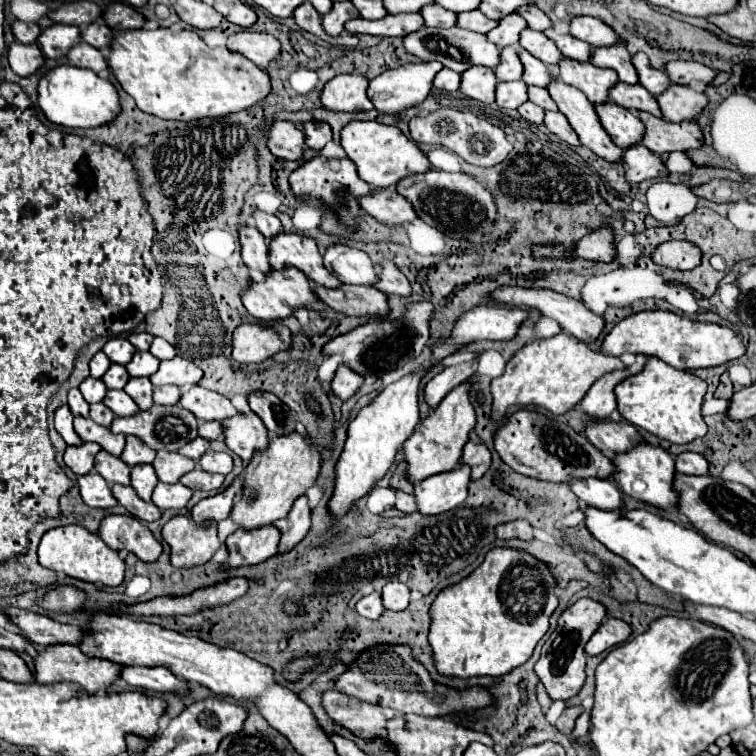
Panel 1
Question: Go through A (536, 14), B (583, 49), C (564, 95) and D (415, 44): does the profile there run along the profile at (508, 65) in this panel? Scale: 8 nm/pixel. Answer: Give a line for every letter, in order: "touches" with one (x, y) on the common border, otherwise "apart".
A: apart
B: apart
C: apart
D: touches (499, 58)

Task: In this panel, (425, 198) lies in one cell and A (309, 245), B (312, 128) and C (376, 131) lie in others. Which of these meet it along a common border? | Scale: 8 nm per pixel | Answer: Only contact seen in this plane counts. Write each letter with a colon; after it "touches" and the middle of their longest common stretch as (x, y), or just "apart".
A: apart
B: apart
C: touches (412, 174)

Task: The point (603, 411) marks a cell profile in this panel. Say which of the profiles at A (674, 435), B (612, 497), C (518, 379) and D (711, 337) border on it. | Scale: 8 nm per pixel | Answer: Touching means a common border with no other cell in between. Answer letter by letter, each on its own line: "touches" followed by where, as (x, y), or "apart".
A: touches (623, 381)
B: apart
C: touches (598, 380)
D: touches (642, 353)

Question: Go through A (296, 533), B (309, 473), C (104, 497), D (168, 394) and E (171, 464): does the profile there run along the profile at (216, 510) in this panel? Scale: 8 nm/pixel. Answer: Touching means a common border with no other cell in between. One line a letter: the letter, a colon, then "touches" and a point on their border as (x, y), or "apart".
A: apart
B: touches (235, 498)
C: apart
D: apart
E: apart

